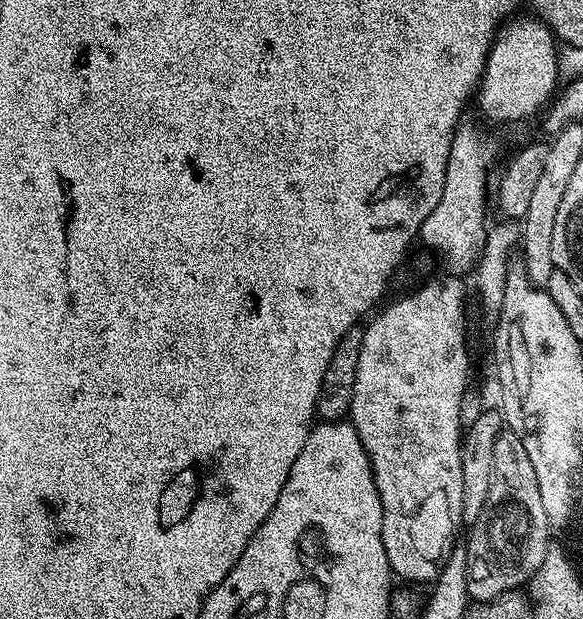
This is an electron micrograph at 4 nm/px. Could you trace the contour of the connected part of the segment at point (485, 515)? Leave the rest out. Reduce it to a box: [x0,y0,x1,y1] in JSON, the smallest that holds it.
[464,430,551,603]

